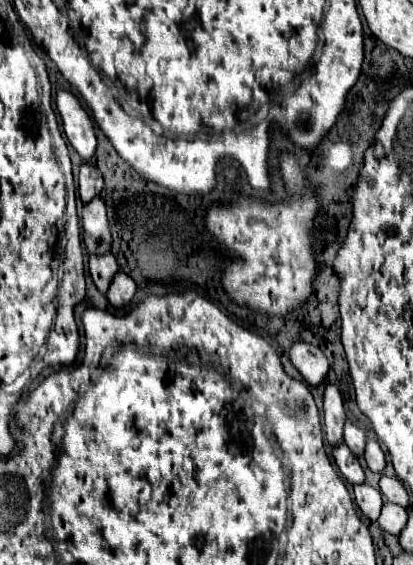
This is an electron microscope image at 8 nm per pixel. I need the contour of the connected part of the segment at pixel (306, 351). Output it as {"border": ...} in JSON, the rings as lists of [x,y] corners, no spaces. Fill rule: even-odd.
{"border":[[[295,342],[291,346],[291,362],[311,386],[321,384],[329,372],[329,362],[325,354],[317,346],[307,342]]]}

